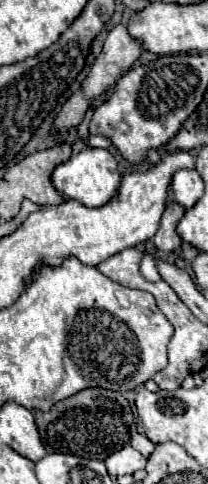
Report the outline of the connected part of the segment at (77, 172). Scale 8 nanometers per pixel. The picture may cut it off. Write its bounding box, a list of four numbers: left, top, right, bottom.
[51,147,121,207]

